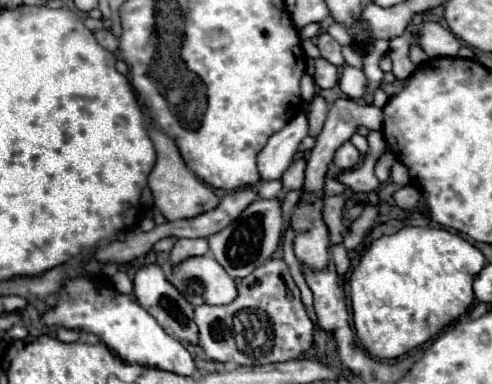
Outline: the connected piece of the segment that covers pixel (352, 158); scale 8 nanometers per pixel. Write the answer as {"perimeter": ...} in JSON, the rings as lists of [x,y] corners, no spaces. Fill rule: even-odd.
{"perimeter":[[[345,141],[337,151],[335,151],[335,157],[333,157],[333,163],[339,171],[347,171],[351,167],[355,167],[359,163],[361,155],[359,151],[355,149],[355,145],[351,141]]]}

